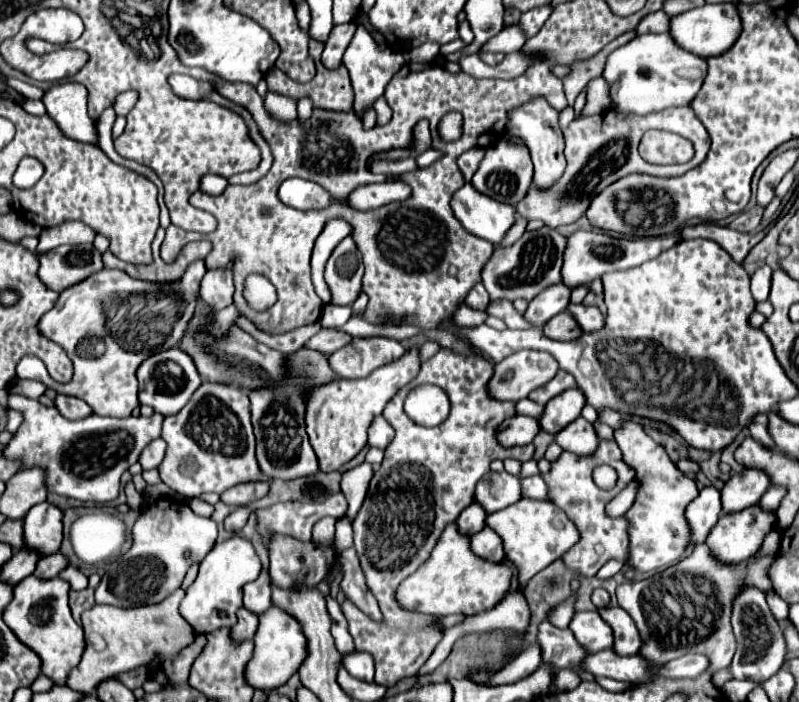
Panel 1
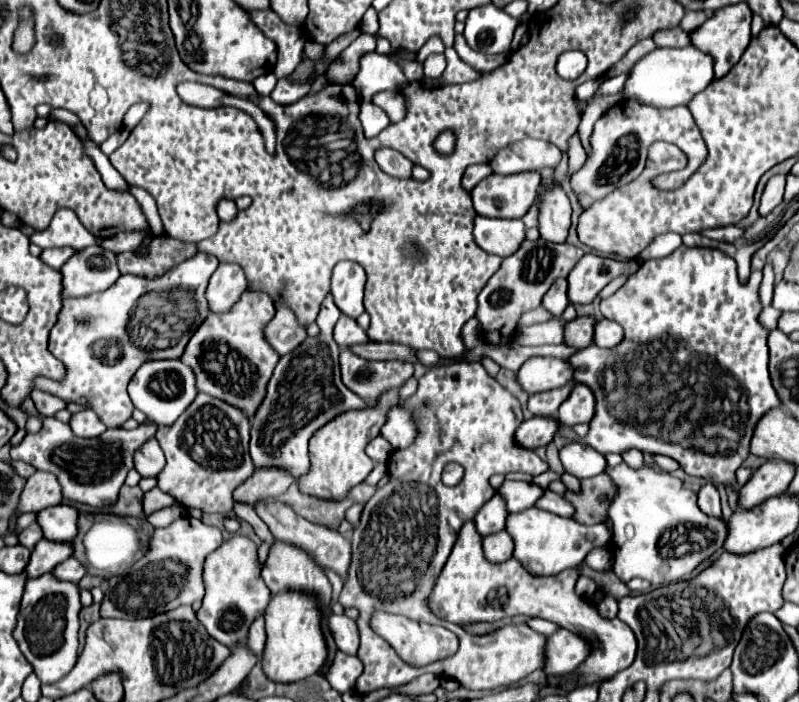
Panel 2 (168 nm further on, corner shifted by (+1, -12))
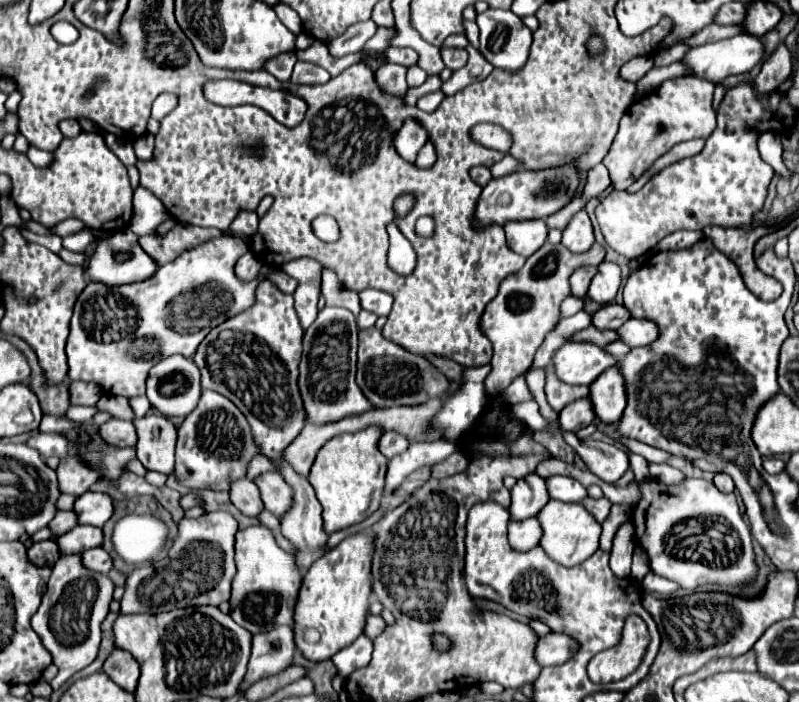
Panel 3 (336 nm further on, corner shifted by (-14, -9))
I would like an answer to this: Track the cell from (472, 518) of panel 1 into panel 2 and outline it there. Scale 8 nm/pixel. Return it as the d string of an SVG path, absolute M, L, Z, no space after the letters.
M493 496L475 516L475 524L481 536L499 532L505 528L505 520L507 520L509 512L505 508L505 500L501 500L501 496Z

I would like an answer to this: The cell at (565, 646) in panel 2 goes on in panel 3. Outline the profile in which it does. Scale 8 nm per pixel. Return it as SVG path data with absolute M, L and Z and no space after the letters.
M548 633L538 639L536 661L542 667L564 665L576 655L576 649L578 649L578 641L574 641L572 637L564 633Z

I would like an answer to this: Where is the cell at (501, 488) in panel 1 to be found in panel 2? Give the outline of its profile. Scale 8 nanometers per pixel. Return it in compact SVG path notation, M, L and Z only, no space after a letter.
M505 480L503 486L497 490L505 500L509 512L521 512L525 508L535 506L535 502L543 496L545 488L533 484L533 482L511 482Z

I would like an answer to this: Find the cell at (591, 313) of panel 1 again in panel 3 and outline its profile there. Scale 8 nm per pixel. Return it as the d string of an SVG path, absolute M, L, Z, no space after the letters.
M628 319L616 333L618 333L618 339L628 347L640 347L656 339L656 325L644 319Z

